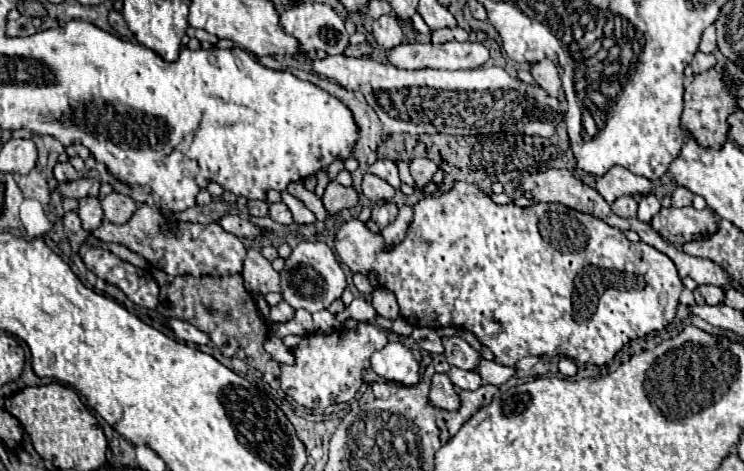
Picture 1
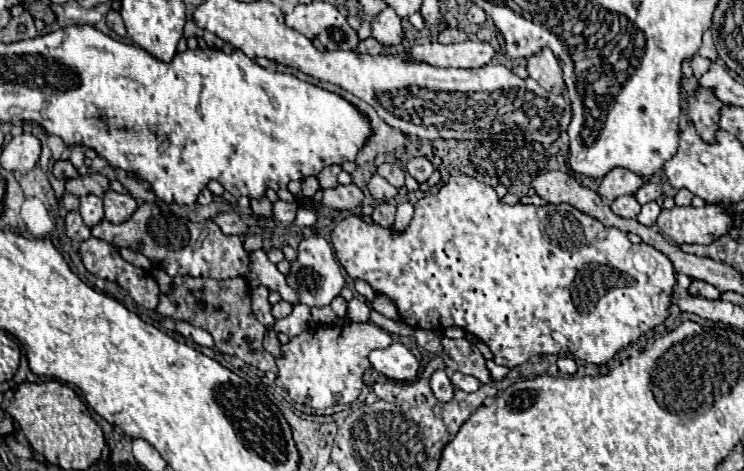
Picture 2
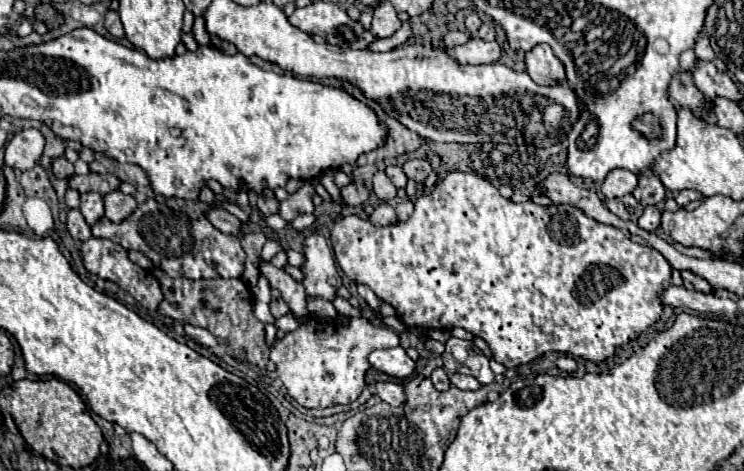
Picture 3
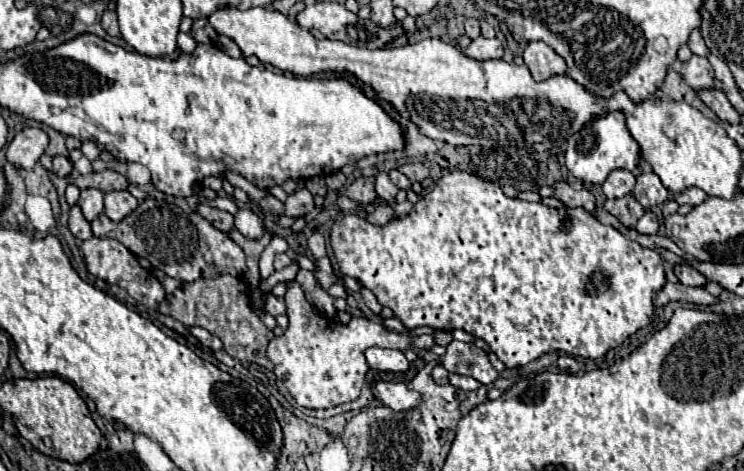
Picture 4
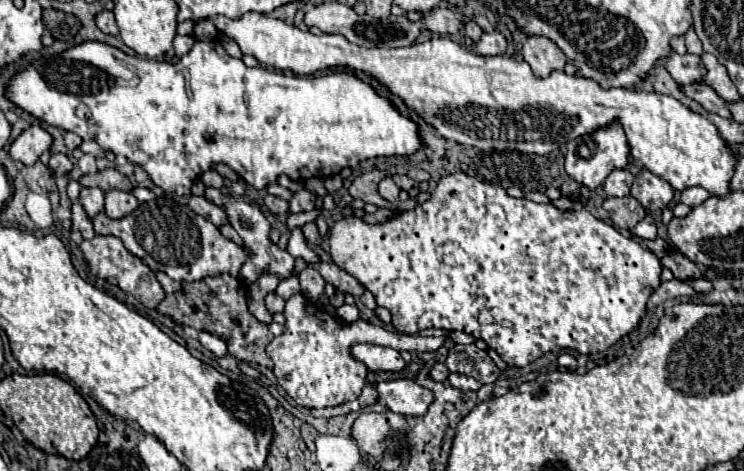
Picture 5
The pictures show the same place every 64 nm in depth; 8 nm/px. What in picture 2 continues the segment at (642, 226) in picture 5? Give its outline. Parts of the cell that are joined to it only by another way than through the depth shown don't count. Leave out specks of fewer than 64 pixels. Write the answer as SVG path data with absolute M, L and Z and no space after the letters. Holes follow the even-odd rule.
M656 202L644 204L644 206L642 206L642 212L640 212L640 216L638 216L638 222L640 222L642 226L654 226L656 220L658 220L658 216L660 216L660 210L662 210L662 208L660 208Z

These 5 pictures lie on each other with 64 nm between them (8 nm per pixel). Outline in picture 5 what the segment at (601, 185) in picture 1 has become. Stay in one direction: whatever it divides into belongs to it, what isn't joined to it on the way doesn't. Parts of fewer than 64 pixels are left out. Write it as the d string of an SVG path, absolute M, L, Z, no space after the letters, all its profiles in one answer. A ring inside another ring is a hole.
M626 168L614 170L614 172L606 178L606 182L604 182L604 192L606 192L608 196L618 196L618 198L628 196L628 194L630 194L632 180L634 180L634 176L632 176Z

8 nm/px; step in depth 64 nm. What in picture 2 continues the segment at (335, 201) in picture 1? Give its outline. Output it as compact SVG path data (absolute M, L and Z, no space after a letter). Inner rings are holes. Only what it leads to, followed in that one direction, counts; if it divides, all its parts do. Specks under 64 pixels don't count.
M356 184L338 186L334 190L323 190L322 204L336 210L354 210L364 200L364 192Z

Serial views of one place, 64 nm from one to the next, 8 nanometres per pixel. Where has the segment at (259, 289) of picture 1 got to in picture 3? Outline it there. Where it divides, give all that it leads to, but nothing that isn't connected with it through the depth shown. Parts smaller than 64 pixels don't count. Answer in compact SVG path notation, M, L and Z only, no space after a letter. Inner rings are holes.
M262 264L260 270L270 280L270 286L280 290L284 302L290 306L290 314L300 322L296 330L288 332L270 346L270 360L276 364L276 374L286 386L288 394L304 408L352 404L364 388L368 354L374 348L400 346L400 336L392 328L374 324L366 318L350 318L348 324L312 318L306 308L306 292L300 282L272 264Z

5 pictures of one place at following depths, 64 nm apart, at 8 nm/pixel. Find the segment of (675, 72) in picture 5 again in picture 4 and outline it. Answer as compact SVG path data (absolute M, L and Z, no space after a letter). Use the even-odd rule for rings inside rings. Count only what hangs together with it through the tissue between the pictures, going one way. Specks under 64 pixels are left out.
M692 56L688 62L680 62L678 72L684 78L684 82L694 90L700 90L700 88L720 90L720 82L714 80L712 76L712 66L702 56Z

